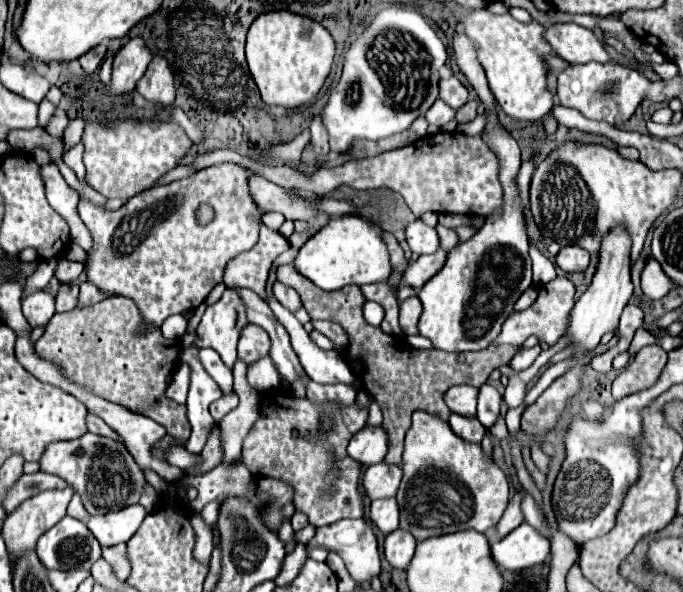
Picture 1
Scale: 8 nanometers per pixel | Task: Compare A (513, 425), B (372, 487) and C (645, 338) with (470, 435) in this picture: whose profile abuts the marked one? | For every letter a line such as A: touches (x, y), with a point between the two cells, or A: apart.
A: apart
B: apart
C: apart

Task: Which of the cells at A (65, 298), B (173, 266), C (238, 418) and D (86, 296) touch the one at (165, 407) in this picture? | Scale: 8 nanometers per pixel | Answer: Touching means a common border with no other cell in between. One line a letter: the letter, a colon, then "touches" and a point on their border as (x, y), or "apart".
A: touches (64, 311)
B: touches (137, 309)
C: apart
D: touches (91, 305)

